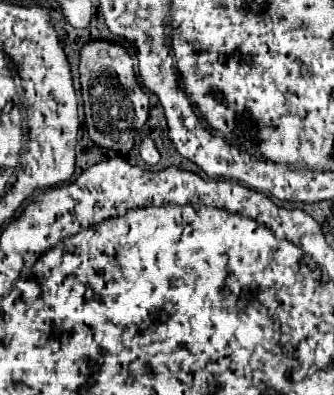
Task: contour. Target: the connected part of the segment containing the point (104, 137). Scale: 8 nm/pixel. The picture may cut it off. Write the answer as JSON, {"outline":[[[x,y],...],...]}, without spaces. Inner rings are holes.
{"outline":[[[92,39],[80,49],[80,83],[90,139],[104,149],[130,151],[138,145],[140,131],[148,119],[148,95],[134,75],[134,63],[126,47],[108,39]]]}

